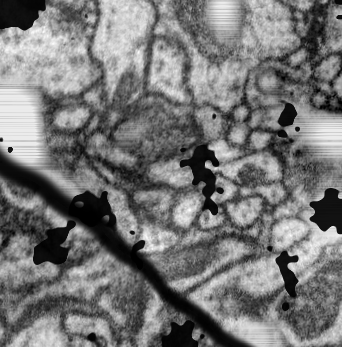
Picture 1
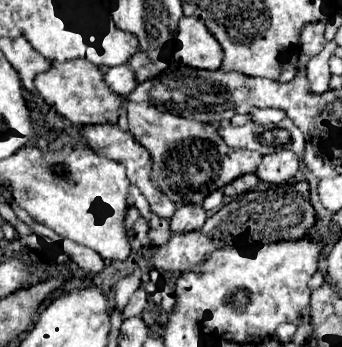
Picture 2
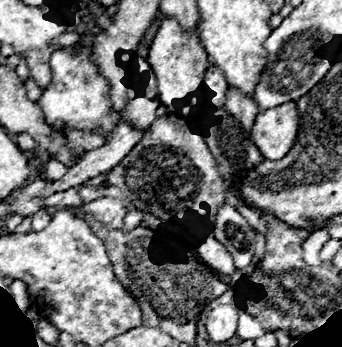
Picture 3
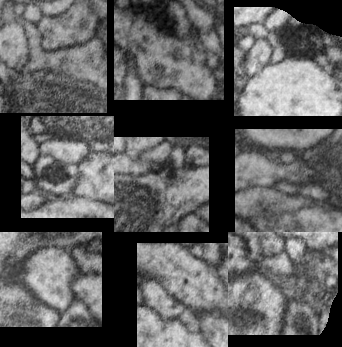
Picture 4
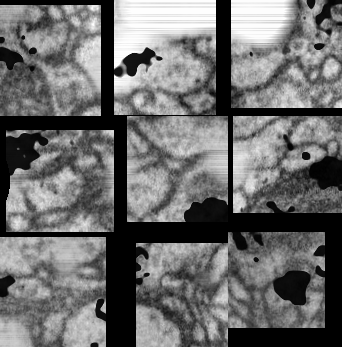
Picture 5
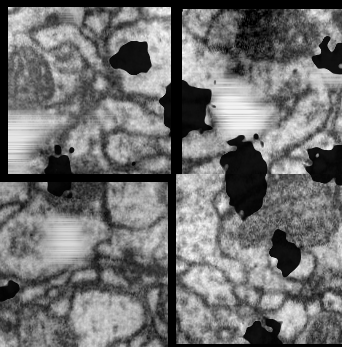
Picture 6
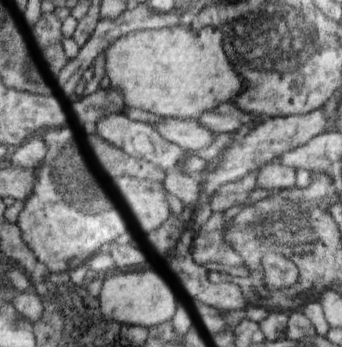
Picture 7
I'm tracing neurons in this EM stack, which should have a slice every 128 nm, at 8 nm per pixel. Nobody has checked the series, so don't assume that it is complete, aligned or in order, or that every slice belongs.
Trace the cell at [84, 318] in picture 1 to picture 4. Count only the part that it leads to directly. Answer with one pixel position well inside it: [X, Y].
[159, 154]

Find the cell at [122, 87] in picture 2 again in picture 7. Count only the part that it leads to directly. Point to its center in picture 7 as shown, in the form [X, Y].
[190, 136]

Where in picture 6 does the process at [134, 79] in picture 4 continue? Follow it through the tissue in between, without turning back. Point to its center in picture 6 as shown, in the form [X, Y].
[287, 324]

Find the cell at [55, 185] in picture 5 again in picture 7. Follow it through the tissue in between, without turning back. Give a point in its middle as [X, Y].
[17, 181]

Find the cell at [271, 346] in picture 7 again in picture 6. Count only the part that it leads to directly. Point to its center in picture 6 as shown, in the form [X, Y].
[328, 336]

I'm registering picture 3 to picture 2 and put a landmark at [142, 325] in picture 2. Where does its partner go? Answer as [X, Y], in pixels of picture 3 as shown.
[2, 213]

